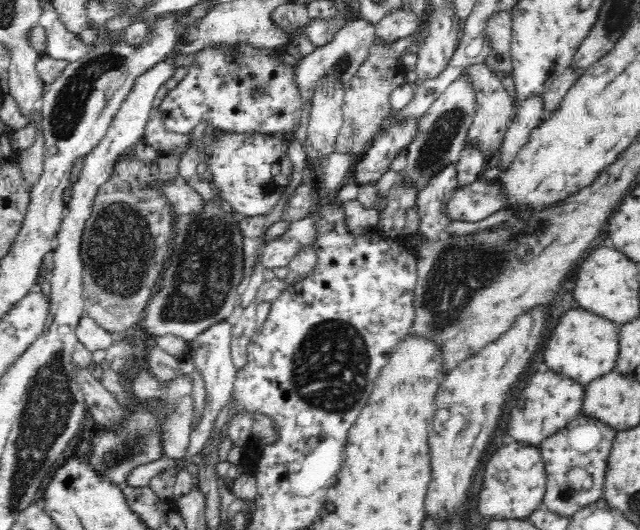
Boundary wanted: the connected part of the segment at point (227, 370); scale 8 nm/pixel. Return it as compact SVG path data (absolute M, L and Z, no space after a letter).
M234 318L223 319L211 327L207 327L205 331L201 331L195 339L186 341L187 351L196 366L196 370L202 376L204 385L202 388L202 414L197 423L197 426L191 433L190 445L187 450L185 460L190 460L191 457L201 453L212 433L212 428L218 414L224 409L225 405L231 400L235 381L237 379L238 370L231 359L231 328L235 323Z

